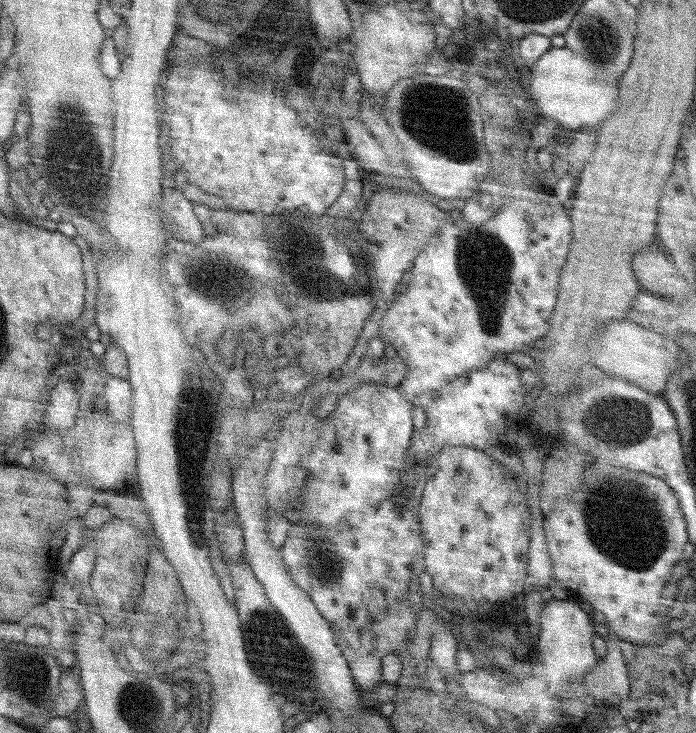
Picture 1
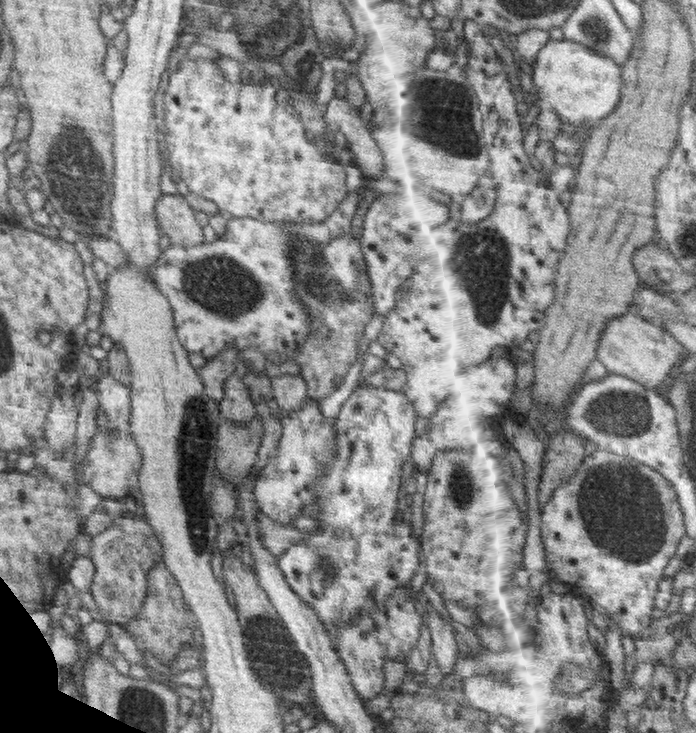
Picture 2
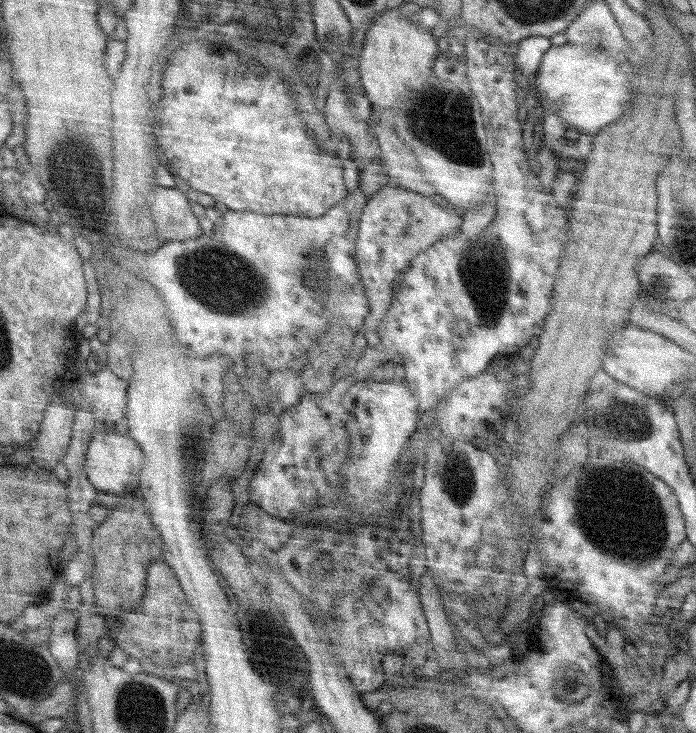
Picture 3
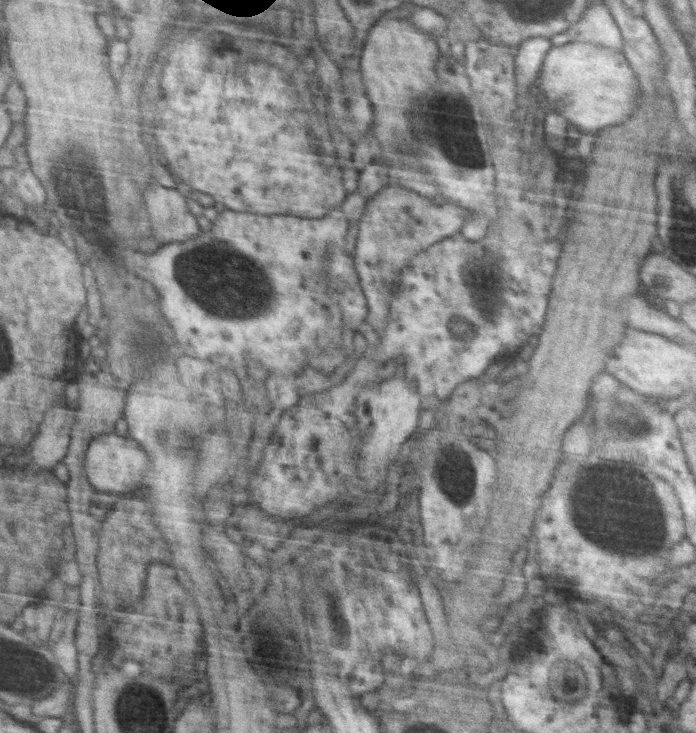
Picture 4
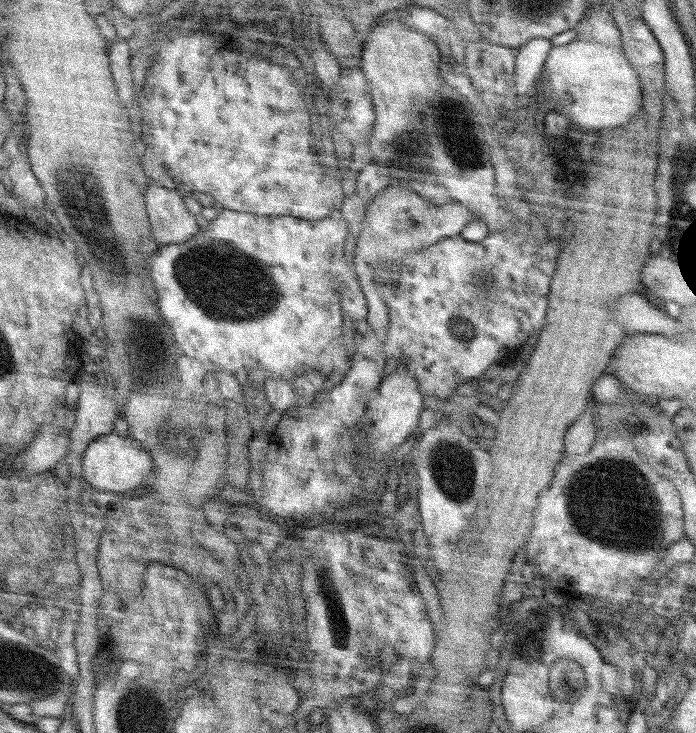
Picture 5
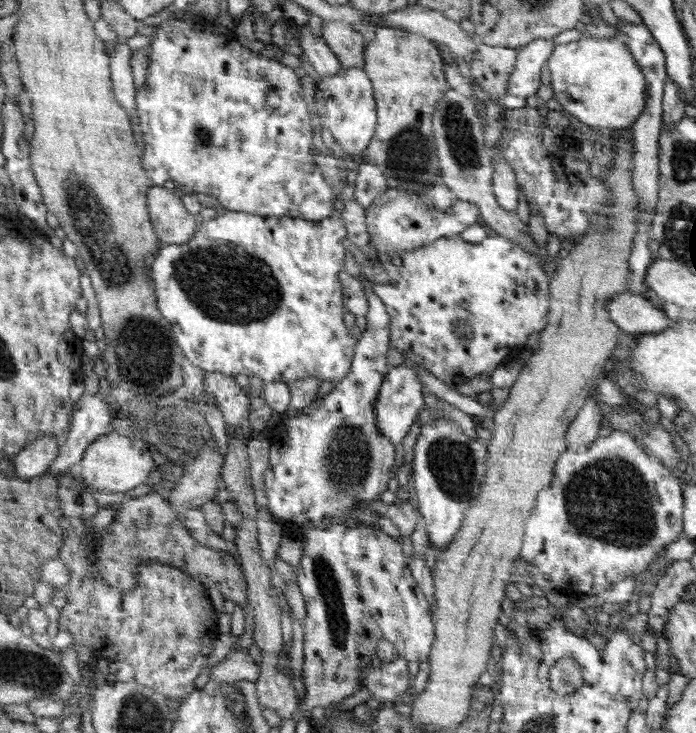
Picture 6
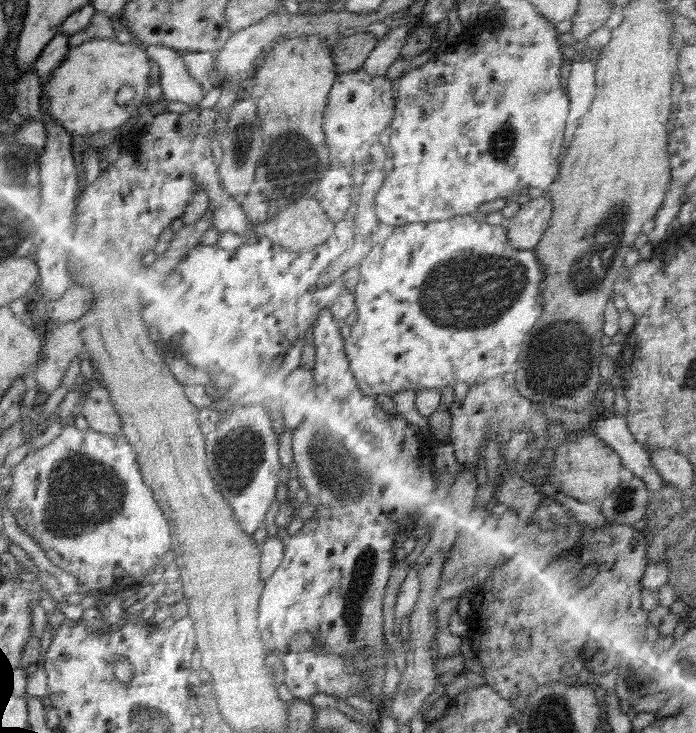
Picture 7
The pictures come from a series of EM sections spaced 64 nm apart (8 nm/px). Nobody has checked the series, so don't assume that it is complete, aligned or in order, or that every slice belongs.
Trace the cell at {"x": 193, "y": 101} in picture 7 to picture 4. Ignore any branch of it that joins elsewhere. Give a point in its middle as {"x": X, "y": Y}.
{"x": 530, "y": 55}

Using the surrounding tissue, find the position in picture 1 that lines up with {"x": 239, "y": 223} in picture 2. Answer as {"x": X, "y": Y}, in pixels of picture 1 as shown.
{"x": 238, "y": 217}

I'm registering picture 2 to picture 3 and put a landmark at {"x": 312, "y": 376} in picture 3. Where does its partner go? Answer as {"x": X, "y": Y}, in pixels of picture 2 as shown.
{"x": 313, "y": 382}

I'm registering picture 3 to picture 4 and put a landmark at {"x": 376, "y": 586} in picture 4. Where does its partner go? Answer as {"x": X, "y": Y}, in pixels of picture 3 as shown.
{"x": 376, "y": 586}

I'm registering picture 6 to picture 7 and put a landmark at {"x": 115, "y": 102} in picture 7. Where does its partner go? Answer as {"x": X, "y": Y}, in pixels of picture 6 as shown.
{"x": 587, "y": 97}

